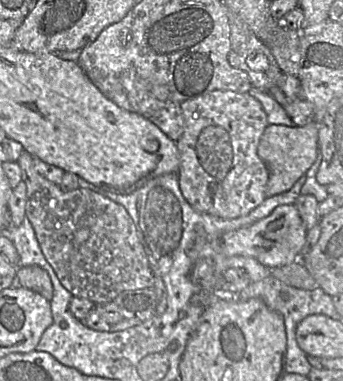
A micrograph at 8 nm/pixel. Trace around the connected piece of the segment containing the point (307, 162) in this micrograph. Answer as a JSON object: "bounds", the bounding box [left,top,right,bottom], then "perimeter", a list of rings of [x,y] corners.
{"bounds":[257,120,319,197],"perimeter":[[[314,120],[305,126],[268,125],[262,134],[257,153],[269,170],[266,197],[272,197],[292,188],[294,183],[315,162],[319,154],[319,124]]]}

